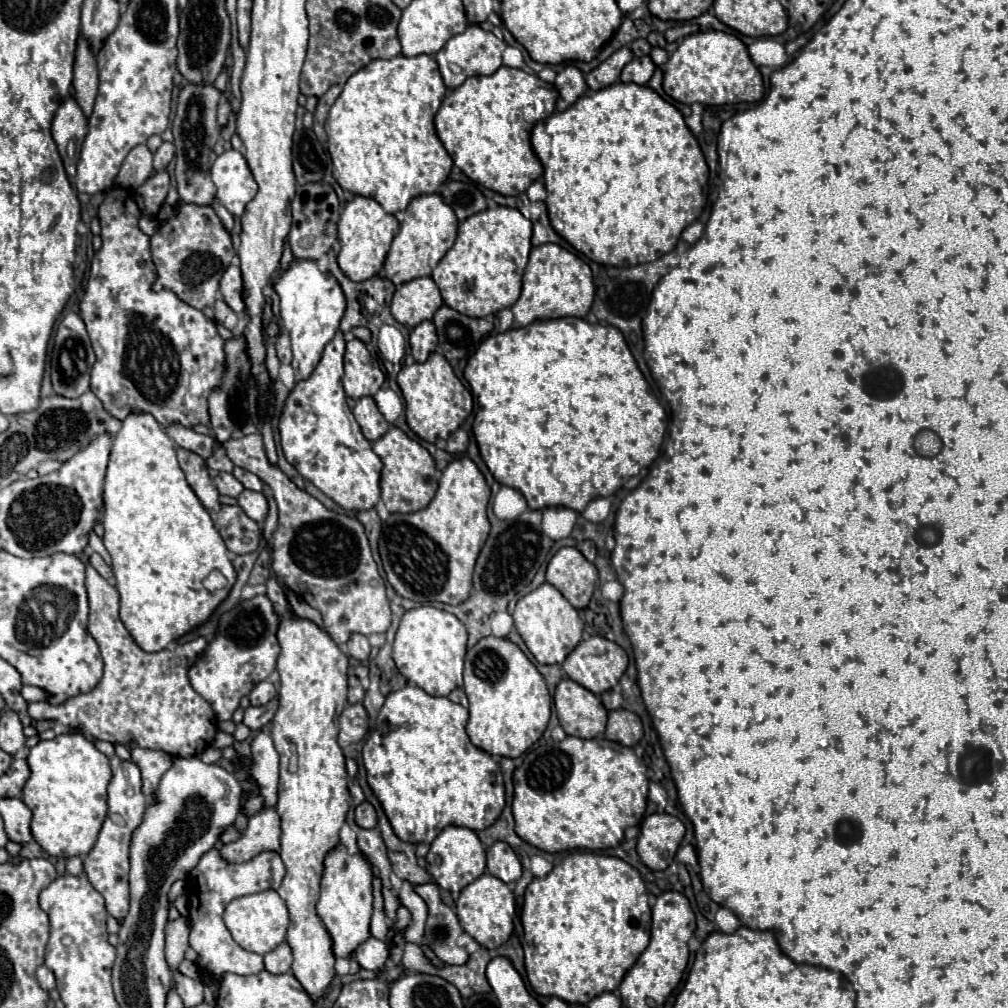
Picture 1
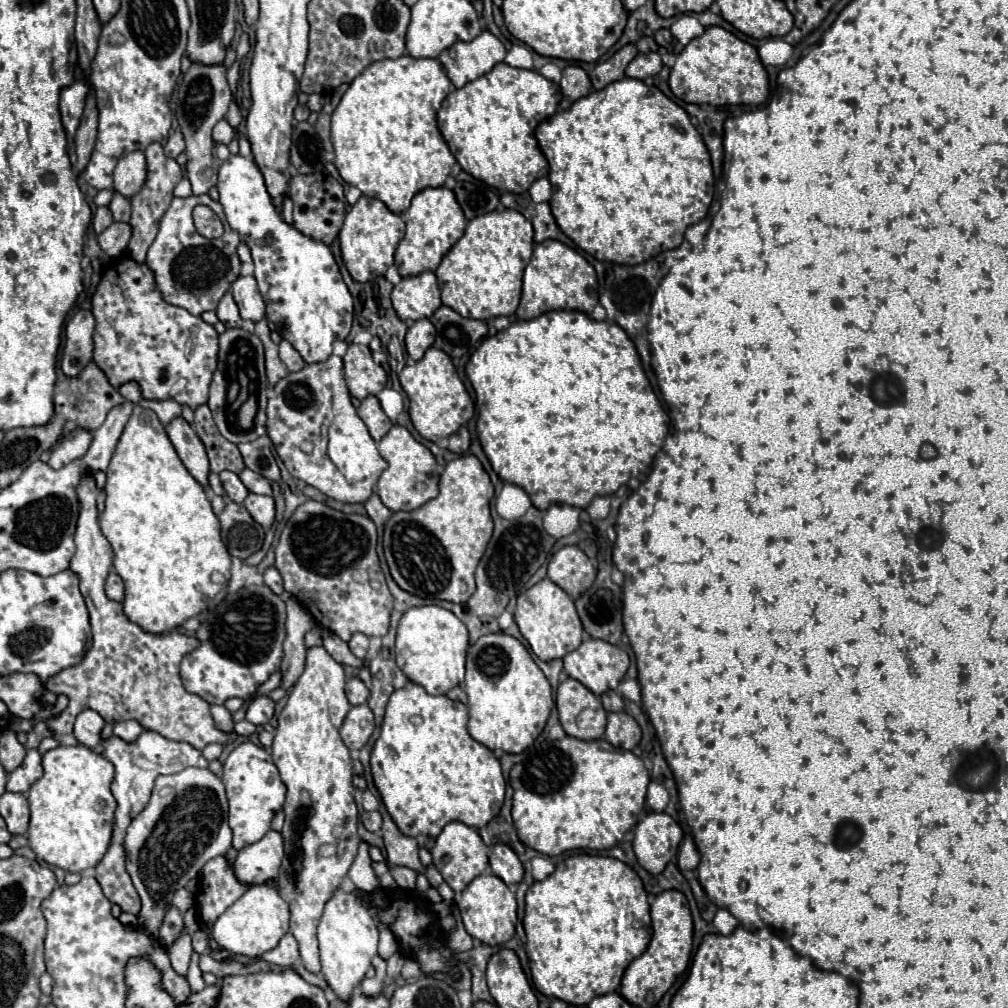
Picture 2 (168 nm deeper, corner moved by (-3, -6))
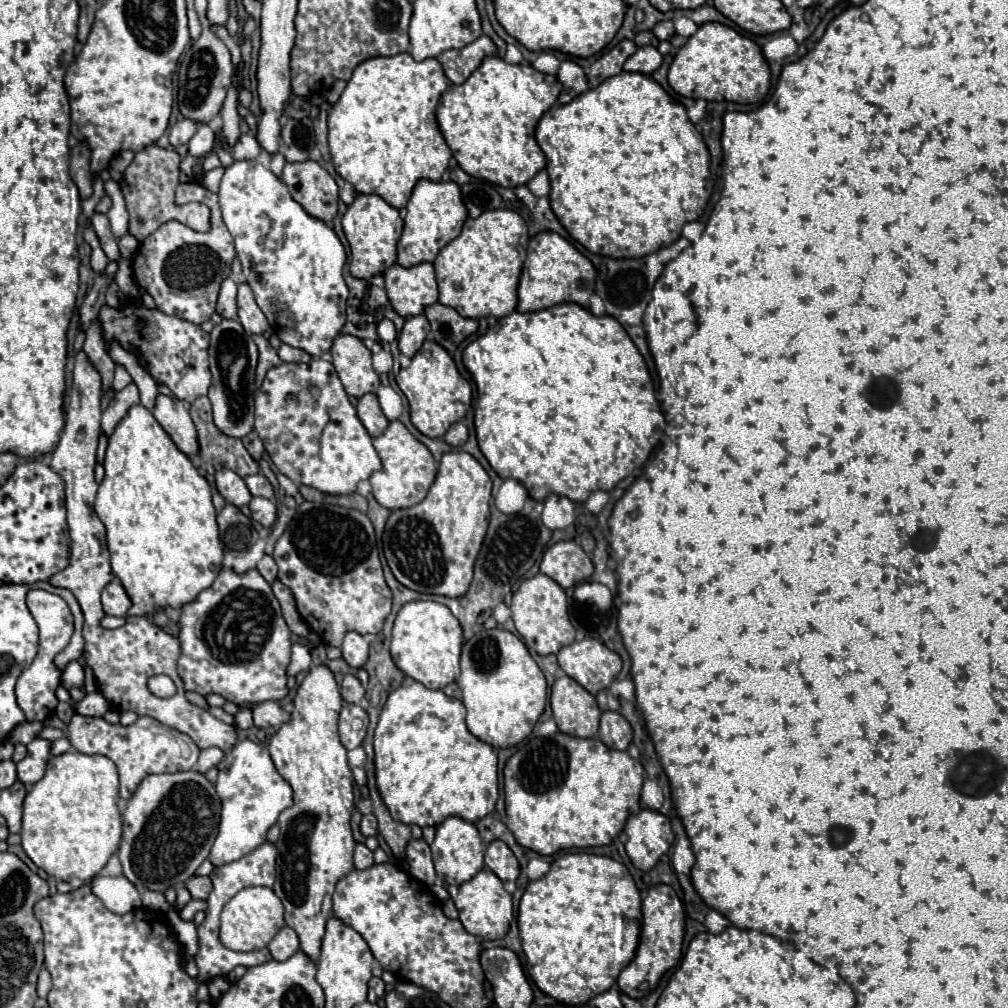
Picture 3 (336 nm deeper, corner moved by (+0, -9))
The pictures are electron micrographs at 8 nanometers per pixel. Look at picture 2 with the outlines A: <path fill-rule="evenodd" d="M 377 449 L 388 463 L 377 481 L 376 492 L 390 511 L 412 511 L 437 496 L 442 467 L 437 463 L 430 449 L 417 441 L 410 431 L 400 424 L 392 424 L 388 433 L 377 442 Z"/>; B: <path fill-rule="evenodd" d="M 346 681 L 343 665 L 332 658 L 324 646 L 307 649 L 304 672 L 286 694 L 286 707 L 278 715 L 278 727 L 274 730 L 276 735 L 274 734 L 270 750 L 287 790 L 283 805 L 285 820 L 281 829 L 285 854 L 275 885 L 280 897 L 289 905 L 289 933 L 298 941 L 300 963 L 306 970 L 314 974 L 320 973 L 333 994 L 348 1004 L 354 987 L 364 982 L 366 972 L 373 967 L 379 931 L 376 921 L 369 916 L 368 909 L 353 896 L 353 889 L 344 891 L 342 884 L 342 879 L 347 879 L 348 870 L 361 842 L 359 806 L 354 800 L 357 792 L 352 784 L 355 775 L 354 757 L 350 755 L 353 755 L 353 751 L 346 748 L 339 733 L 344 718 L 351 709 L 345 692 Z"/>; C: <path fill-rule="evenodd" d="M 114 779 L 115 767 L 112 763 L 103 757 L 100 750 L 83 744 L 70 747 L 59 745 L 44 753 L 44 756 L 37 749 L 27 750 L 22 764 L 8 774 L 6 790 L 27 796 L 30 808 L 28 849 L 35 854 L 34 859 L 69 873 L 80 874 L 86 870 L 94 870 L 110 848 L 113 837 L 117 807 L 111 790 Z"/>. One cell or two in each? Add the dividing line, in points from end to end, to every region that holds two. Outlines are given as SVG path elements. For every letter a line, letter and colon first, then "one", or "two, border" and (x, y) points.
A: one
B: two, border (342, 887), (339, 887), (325, 903), (317, 924), (316, 940), (318, 943), (320, 972)
C: two, border (42, 755), (41, 765), (43, 772), (41, 777), (29, 788), (26, 794)

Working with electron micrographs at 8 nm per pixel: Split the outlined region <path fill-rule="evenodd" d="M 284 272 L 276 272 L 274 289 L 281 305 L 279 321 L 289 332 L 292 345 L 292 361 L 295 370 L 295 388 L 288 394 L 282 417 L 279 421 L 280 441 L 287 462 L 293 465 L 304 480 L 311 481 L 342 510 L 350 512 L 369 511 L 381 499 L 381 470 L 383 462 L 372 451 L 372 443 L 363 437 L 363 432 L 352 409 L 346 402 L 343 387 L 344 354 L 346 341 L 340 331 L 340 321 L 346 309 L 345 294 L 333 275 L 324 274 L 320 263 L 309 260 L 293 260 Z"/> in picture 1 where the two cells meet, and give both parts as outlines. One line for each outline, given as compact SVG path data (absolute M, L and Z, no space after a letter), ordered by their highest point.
M293 260L284 272L276 272L274 289L281 305L279 321L289 332L292 345L292 361L295 382L309 379L321 360L323 351L340 330L340 321L346 309L345 294L333 275L324 274L320 263L309 260Z
M337 330L309 379L296 382L295 388L289 392L279 421L279 431L287 462L304 480L311 481L342 510L350 513L369 511L379 503L383 462L372 451L372 443L363 437L346 402L342 383L346 348L343 334Z

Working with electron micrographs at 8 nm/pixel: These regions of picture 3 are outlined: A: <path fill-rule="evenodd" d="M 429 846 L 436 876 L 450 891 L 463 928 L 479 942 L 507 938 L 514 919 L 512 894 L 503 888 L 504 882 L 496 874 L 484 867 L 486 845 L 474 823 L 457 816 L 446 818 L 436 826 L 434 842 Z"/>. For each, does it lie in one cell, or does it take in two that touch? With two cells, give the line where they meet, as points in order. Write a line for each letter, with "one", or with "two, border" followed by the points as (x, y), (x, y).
A: two, border (484, 868), (481, 868), (451, 894)

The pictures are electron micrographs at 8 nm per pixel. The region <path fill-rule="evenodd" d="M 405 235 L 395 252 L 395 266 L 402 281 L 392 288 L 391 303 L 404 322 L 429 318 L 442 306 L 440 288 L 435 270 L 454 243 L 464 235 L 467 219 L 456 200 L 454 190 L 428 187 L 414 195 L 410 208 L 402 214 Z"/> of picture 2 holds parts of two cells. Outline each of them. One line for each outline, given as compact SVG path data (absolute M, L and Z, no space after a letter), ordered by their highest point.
M428 187L414 195L410 208L402 214L405 235L395 252L395 266L401 277L414 277L423 271L435 271L454 243L464 235L467 219L456 200L454 190Z
M423 271L414 277L402 277L392 288L391 303L404 322L429 318L442 306L435 271Z

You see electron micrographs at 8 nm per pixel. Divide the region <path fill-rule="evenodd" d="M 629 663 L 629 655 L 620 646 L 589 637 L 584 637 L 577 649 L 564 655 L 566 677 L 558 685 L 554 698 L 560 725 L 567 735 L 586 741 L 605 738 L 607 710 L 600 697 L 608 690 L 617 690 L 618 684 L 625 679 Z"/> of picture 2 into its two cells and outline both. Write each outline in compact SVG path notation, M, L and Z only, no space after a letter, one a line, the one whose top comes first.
M584 637L581 645L566 653L563 658L563 668L566 676L580 681L600 698L608 690L617 690L618 684L625 679L630 663L629 655L620 647L603 639Z
M570 676L564 677L557 689L555 708L564 732L586 741L605 738L607 710L601 699Z

